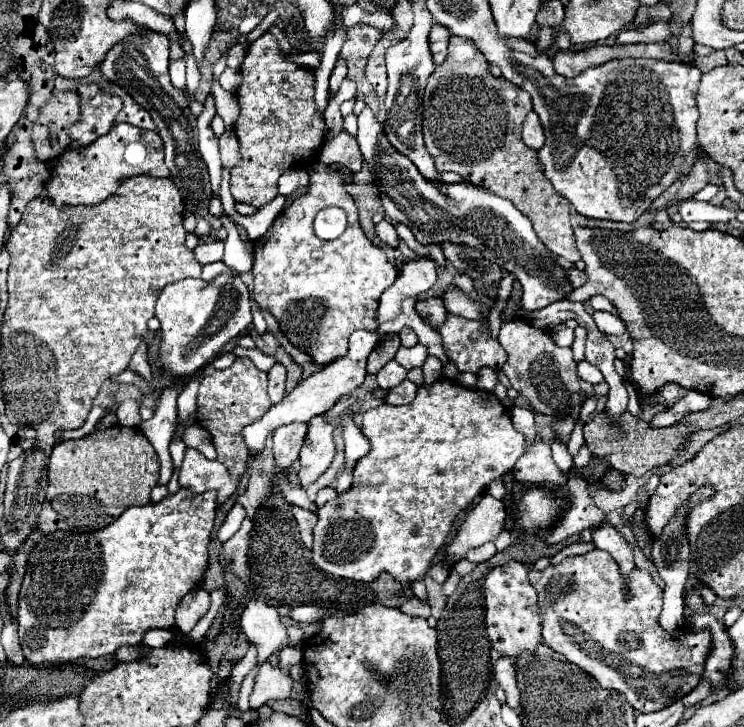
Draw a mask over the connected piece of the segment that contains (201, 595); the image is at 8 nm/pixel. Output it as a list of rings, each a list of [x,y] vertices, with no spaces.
[[[197,589],[193,593],[189,593],[181,605],[179,605],[179,611],[175,613],[175,621],[177,621],[177,627],[187,635],[193,631],[193,627],[197,625],[197,621],[207,613],[211,601],[209,601],[209,593],[203,591],[203,589]]]

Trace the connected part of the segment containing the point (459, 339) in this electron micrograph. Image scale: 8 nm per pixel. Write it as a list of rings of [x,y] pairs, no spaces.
[[[449,315],[447,325],[443,325],[443,329],[439,329],[439,333],[443,337],[443,345],[445,345],[445,351],[447,351],[449,359],[457,363],[459,371],[477,373],[481,367],[491,367],[491,369],[499,371],[503,367],[503,363],[507,361],[505,349],[499,345],[497,339],[493,339],[489,335],[489,329],[485,327],[485,321],[467,321],[467,319]]]

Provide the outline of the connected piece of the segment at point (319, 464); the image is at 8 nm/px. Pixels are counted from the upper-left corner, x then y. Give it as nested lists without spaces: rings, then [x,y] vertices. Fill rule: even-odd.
[[[313,417],[309,421],[307,437],[301,447],[299,459],[299,483],[301,487],[313,483],[333,461],[335,455],[335,443],[333,443],[333,423],[323,421],[321,417]]]

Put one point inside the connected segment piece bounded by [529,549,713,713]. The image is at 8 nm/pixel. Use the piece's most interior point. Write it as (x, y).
(586, 616)

